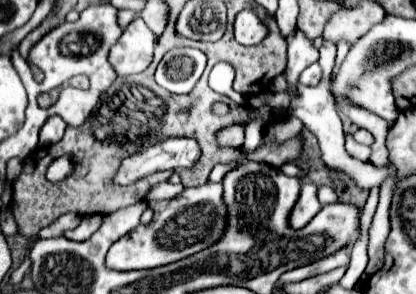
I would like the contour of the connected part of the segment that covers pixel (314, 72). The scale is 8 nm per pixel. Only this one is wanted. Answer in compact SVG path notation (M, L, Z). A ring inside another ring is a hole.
M318 64L308 66L308 68L302 72L302 76L300 76L300 82L306 84L306 86L318 86L320 80L322 80L322 70L320 70Z

